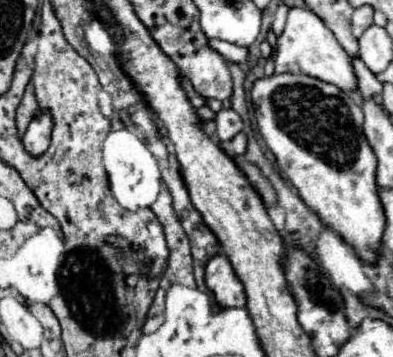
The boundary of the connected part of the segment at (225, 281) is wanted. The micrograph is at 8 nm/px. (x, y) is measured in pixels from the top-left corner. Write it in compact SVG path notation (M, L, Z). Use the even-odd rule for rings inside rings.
M216 255L206 265L206 285L222 307L244 307L244 285L236 277L226 255Z

